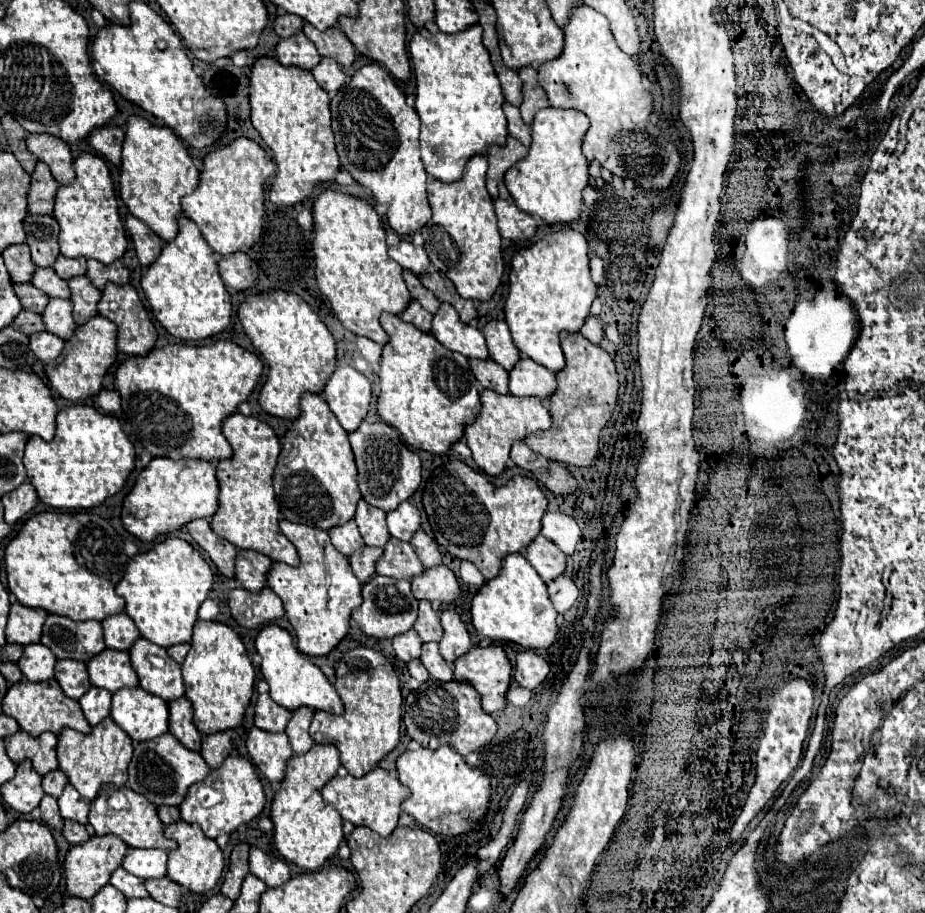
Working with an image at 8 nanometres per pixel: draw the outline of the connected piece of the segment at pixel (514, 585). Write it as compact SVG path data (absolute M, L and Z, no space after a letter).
M523 553L503 557L499 575L483 583L471 601L471 621L479 635L513 641L525 649L547 649L557 637L557 611L549 601L547 585L525 559Z

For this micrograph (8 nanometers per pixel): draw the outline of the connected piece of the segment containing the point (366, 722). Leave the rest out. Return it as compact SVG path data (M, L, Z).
M357 647L343 653L341 661L335 669L335 689L341 695L345 711L341 715L325 715L323 711L315 711L309 733L315 743L333 743L341 753L341 765L355 777L361 777L371 767L375 767L397 743L399 743L399 727L401 727L401 689L399 679L393 671L393 665L387 657L383 657L375 649Z

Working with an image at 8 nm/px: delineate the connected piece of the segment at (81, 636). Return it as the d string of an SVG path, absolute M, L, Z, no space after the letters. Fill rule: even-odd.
M53 613L45 619L41 643L47 645L57 659L77 661L89 661L105 649L99 621L71 621Z

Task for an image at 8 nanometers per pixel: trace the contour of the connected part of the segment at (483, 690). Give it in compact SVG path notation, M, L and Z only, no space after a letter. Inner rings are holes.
M501 645L471 647L453 663L453 675L457 681L477 689L483 701L483 711L495 713L505 707L511 663Z

